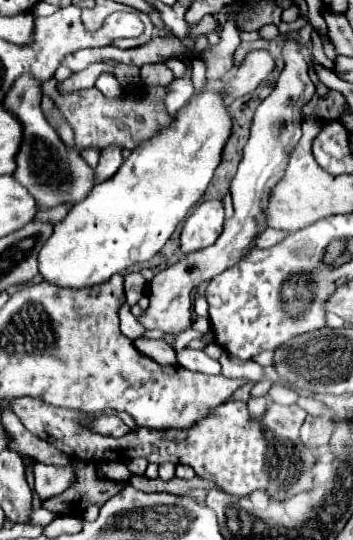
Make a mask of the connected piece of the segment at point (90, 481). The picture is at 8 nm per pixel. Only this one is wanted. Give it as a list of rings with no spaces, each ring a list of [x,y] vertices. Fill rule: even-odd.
[[[74,461],[74,465],[76,481],[72,481],[70,489],[62,495],[42,503],[48,511],[56,511],[62,515],[78,515],[92,503],[104,505],[110,497],[114,497],[116,491],[120,491],[126,485],[122,481],[100,479],[94,465],[88,461]]]

